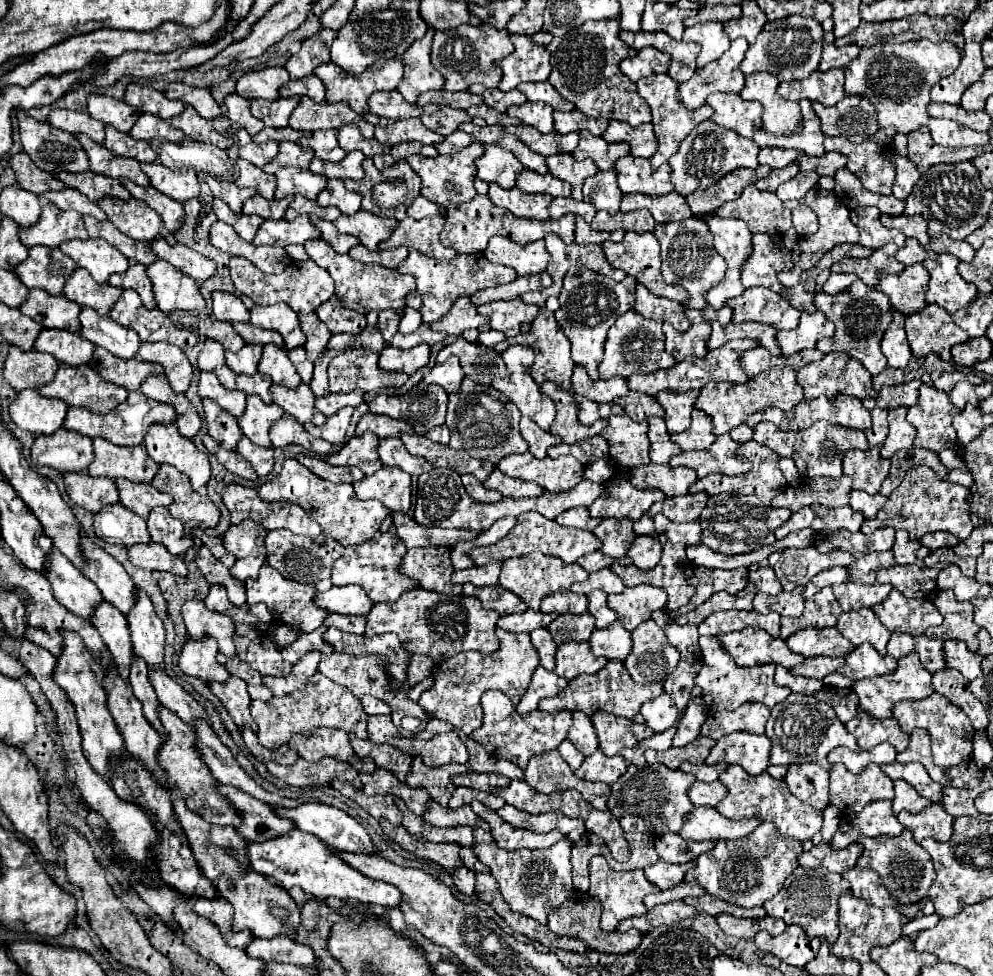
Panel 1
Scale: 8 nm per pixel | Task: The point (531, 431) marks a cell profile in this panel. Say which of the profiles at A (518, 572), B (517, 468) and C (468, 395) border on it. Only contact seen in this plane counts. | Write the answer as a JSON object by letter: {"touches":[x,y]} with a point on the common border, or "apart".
{"A":"apart","B":{"touches":[536,456]},"C":{"touches":[521,435]}}

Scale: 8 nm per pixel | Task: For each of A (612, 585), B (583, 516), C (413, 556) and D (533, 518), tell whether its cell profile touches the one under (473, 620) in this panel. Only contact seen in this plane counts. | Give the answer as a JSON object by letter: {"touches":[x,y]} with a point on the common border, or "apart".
{"A":"apart","B":"apart","C":{"touches":[434,591]},"D":"apart"}

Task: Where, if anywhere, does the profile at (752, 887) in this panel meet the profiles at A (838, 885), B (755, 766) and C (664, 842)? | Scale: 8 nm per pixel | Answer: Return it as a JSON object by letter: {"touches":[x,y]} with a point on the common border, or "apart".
{"A":{"touches":[780,888]},"B":"apart","C":{"touches":[704,852]}}

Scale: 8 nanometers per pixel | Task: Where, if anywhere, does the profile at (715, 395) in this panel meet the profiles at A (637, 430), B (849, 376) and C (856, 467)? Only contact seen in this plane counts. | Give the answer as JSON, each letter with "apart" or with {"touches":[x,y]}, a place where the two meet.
{"A":"apart","B":{"touches":[799,384]},"C":"apart"}

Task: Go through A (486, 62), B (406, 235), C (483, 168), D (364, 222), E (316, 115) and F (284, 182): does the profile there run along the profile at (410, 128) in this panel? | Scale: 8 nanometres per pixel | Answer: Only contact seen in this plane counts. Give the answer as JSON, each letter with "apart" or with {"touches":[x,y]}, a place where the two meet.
{"A":"apart","B":"apart","C":"apart","D":"apart","E":{"touches":[370,123]},"F":"apart"}

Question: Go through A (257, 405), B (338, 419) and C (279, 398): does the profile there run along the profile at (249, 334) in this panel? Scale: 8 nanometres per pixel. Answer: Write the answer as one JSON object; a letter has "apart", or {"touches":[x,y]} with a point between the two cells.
{"A":"apart","B":"apart","C":"apart"}

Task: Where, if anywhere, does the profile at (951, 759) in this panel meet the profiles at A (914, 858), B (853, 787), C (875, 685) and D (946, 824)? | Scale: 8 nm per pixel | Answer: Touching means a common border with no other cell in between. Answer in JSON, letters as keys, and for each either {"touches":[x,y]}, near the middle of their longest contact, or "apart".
{"A":"apart","B":"apart","C":{"touches":[909,700]},"D":"apart"}

